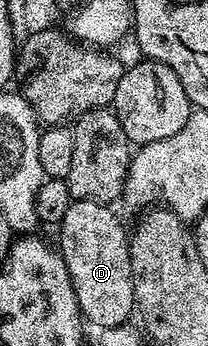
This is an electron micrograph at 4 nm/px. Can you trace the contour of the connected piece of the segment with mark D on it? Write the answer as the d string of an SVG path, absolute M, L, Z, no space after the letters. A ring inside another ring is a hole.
M73 199L58 225L58 251L73 282L78 307L100 330L127 323L136 308L128 232L113 210L107 203Z

